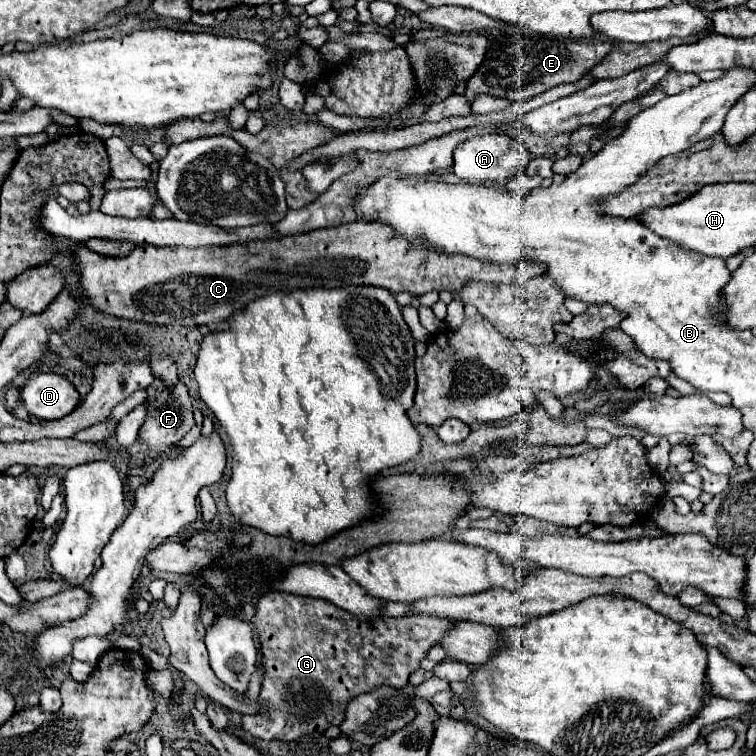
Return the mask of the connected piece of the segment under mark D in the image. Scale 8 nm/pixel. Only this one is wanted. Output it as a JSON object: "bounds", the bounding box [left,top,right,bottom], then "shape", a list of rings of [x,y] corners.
{"bounds":[21,374,81,420],"shape":[[[33,374],[21,390],[21,400],[31,416],[57,420],[73,412],[81,402],[81,396],[65,376]]]}

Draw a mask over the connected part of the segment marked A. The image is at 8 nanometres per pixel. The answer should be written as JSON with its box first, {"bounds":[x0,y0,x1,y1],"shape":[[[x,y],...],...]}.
{"bounds":[455,134,531,184],"shape":[[[483,134],[483,136],[473,136],[465,142],[461,142],[457,148],[455,148],[455,176],[467,184],[481,184],[481,182],[499,182],[499,180],[507,180],[507,178],[513,178],[517,176],[525,166],[527,162],[531,160],[529,158],[529,152],[527,148],[511,138],[511,136],[505,136],[505,134]]]}

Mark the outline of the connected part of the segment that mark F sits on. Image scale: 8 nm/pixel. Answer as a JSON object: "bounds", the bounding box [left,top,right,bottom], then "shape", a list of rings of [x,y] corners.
{"bounds":[141,380,195,454],"shape":[[[155,380],[149,388],[147,388],[147,418],[145,424],[141,428],[141,440],[145,442],[145,446],[153,452],[153,454],[161,454],[165,452],[169,446],[177,444],[195,424],[193,420],[193,406],[191,406],[191,398],[187,394],[185,384],[177,384],[175,388],[165,388],[159,380]]]}

